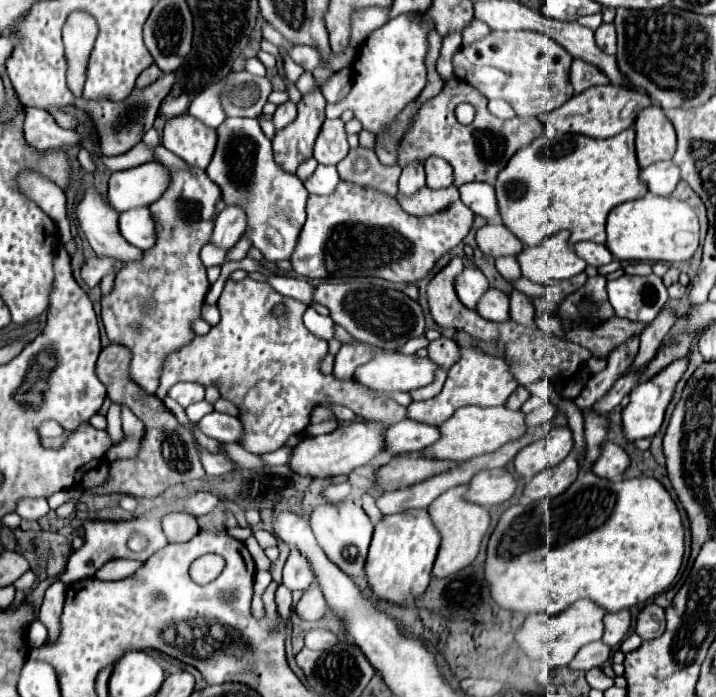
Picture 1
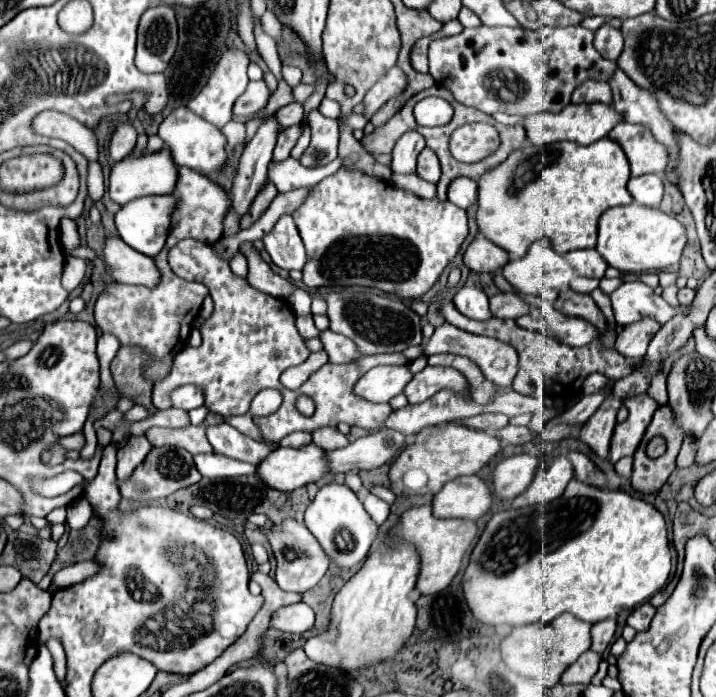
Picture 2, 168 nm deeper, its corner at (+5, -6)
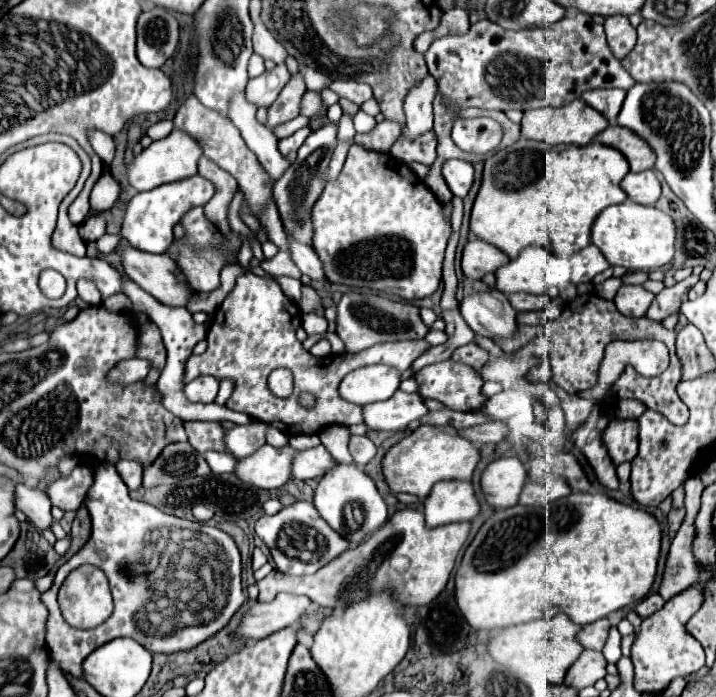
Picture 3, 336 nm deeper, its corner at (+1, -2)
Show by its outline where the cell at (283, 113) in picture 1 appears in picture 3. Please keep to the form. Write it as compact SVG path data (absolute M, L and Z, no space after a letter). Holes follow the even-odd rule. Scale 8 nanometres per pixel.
M306 92L302 102L300 102L300 114L302 116L314 116L318 114L322 108L322 102L320 102L320 94L318 92Z

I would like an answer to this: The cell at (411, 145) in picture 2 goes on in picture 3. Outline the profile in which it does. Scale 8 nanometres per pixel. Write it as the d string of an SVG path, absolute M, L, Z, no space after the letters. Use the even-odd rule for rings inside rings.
M424 78L420 86L412 88L404 100L404 114L406 114L406 126L402 130L402 138L416 140L418 136L432 130L432 100L438 86L436 80Z

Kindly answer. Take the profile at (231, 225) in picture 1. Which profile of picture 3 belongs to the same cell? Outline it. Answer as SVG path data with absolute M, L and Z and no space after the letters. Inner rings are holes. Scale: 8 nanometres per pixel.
M294 74L290 82L284 86L284 90L280 92L280 96L276 98L276 102L268 108L268 120L266 120L268 130L274 130L276 126L298 116L300 98L304 92L306 92L306 86L304 86L302 76Z

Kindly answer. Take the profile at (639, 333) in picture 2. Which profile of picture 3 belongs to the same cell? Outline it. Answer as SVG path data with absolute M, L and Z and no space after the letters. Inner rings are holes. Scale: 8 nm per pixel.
M690 276L678 284L674 284L672 288L664 288L652 302L652 306L646 312L646 318L662 322L666 316L678 312L680 304L688 298L688 290L698 282L698 276Z

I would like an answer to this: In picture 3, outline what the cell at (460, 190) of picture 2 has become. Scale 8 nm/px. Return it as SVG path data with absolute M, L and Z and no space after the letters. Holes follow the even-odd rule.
M448 160L442 166L442 174L444 174L444 180L454 196L458 196L458 198L468 196L472 184L474 184L474 168L470 162Z

